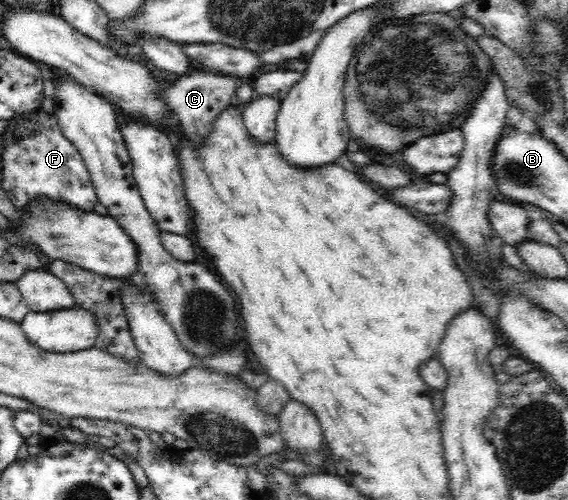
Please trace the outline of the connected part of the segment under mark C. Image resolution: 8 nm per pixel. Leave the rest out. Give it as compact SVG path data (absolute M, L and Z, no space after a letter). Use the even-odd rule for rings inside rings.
M201 68L194 69L188 75L180 76L172 87L164 89L164 102L170 108L170 112L180 121L180 127L184 135L193 143L198 143L208 131L212 129L212 121L226 105L230 105L230 99L236 94L238 85L233 76L225 76L217 72L204 71Z

